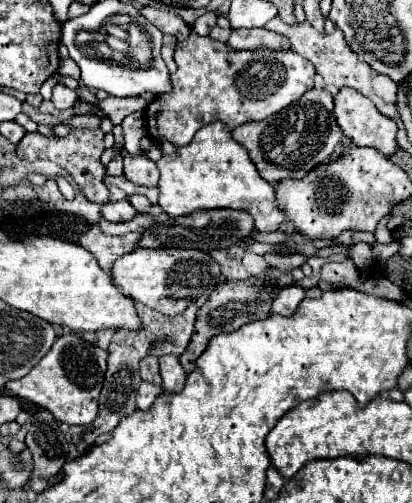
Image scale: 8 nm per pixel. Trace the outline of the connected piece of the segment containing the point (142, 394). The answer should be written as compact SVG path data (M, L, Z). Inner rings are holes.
M141 383L141 387L139 387L139 391L137 391L137 409L141 409L141 411L147 411L151 405L153 405L153 401L159 397L159 393L161 393L163 389L161 387L157 387L157 385L151 385L151 383Z

